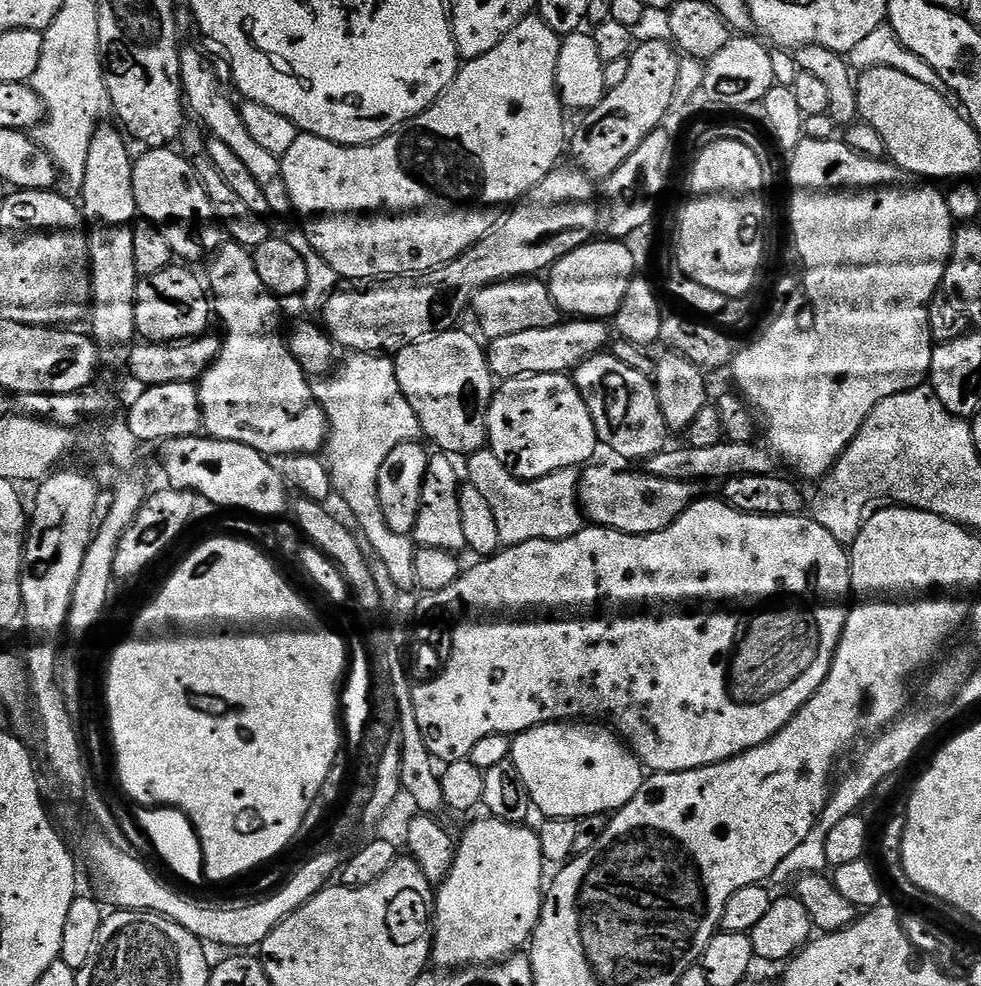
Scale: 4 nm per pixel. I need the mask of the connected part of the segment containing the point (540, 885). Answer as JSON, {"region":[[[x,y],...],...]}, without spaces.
{"region":[[[487,818],[480,820],[477,824],[472,824],[464,832],[464,837],[459,837],[456,846],[456,858],[450,874],[434,892],[434,931],[432,933],[432,955],[430,957],[433,965],[437,964],[440,970],[459,970],[477,964],[490,964],[508,959],[509,956],[519,953],[520,948],[529,943],[532,939],[532,933],[536,931],[536,924],[540,920],[540,907],[544,904],[546,895],[546,880],[543,880],[546,861],[542,854],[540,837],[535,831],[532,832],[524,824],[507,824],[505,820]]]}

